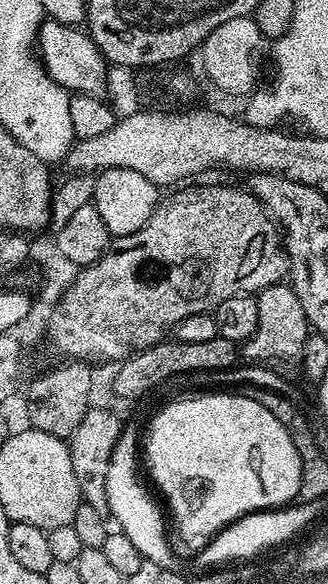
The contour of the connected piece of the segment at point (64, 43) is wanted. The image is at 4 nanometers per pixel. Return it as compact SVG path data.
M52 19L41 22L35 42L36 52L45 70L70 94L89 93L93 97L104 98L111 84L111 69L99 47L93 42L84 28L75 25L64 25Z

